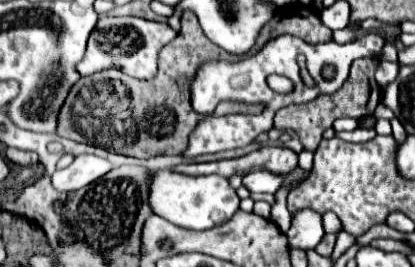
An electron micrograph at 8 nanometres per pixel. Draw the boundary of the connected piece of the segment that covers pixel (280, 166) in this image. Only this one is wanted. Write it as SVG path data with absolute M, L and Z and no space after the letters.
M264 146L260 150L254 150L246 156L232 158L232 160L220 160L220 162L208 162L208 164L180 164L174 170L180 170L182 174L190 176L204 176L204 174L220 174L220 176L234 176L234 174L248 174L254 170L272 170L276 174L292 172L296 168L298 156L296 152L288 148L276 148L276 146Z

